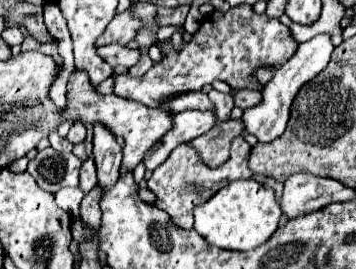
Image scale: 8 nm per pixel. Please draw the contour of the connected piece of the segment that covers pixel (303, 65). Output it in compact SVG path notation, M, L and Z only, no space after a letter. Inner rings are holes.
M323 33L313 37L311 41L305 41L299 45L297 53L287 61L287 65L283 65L281 69L277 69L275 77L265 85L263 89L263 101L251 109L247 109L243 113L243 123L245 123L245 131L253 133L261 143L271 143L273 139L277 139L289 121L289 107L297 95L297 91L309 81L313 79L319 71L323 71L329 63L329 55L333 53L333 43L331 43L331 35Z

